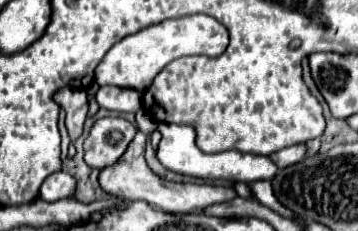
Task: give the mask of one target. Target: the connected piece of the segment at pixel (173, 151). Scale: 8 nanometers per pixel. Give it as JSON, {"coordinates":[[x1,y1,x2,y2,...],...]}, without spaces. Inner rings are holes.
{"coordinates":[[159,124,157,130,161,132,161,142,157,148,159,162,177,174,197,176,197,178,209,178,209,180,229,180,229,182,257,182,257,180,269,180,277,168,267,156,255,156,255,154,241,154,241,152,217,152,217,154,205,154,195,146,195,130,191,126,179,126,179,124]]}

